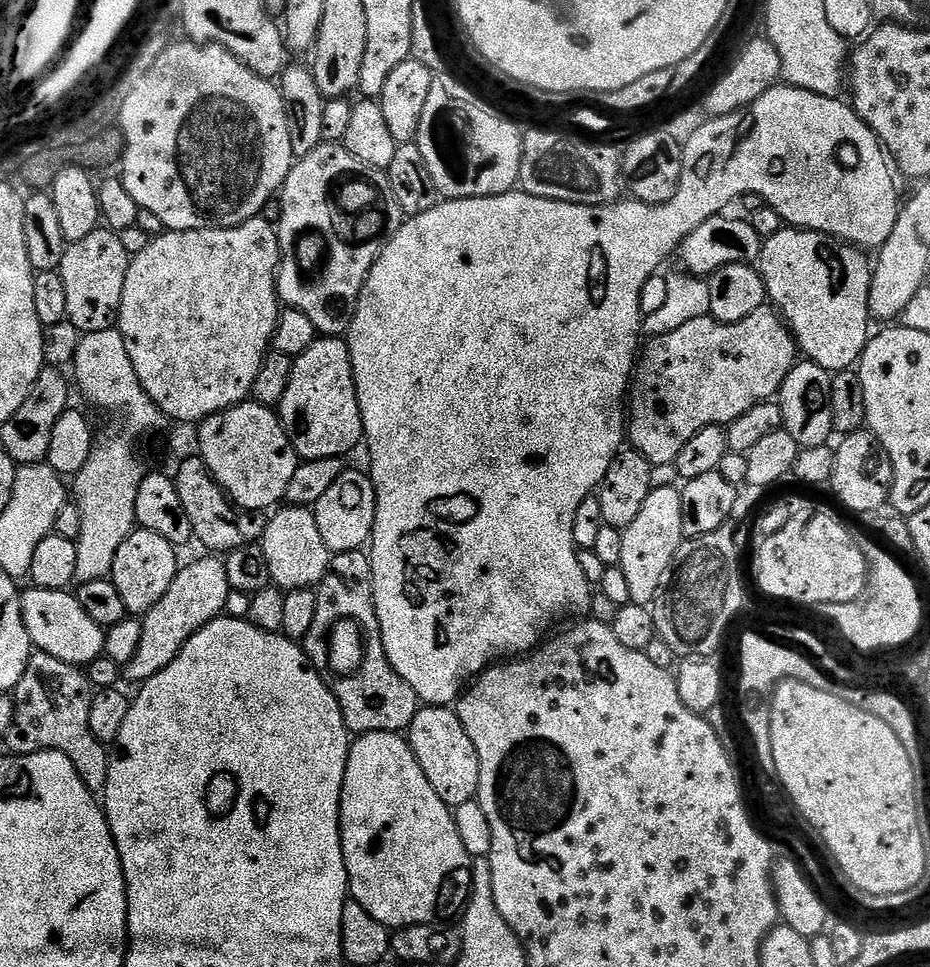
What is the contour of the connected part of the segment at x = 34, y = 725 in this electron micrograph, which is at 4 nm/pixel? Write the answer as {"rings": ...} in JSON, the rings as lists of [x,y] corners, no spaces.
{"rings":[[[33,651],[28,659],[26,670],[14,689],[16,709],[14,710],[14,722],[8,731],[6,741],[7,751],[17,756],[29,756],[31,752],[61,752],[74,762],[82,782],[93,794],[103,793],[108,777],[109,749],[101,744],[98,738],[90,730],[90,706],[94,688],[88,685],[88,680],[83,676],[81,669],[75,664],[67,664],[58,658],[50,658],[50,654]]]}

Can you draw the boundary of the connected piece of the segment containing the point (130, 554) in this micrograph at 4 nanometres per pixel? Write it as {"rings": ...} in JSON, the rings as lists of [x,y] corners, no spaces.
{"rings":[[[141,527],[133,530],[126,542],[118,546],[110,578],[114,586],[118,586],[118,594],[122,594],[122,602],[126,602],[126,610],[133,617],[143,617],[145,612],[155,606],[158,598],[162,598],[162,594],[170,590],[170,582],[174,582],[178,571],[176,552],[177,545],[166,542],[166,538],[162,538],[160,534]]]}

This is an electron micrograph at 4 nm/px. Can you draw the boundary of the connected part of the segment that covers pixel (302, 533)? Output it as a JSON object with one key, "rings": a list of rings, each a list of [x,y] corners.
{"rings":[[[284,506],[273,511],[271,516],[264,526],[262,547],[266,554],[266,566],[270,568],[272,584],[284,592],[315,589],[326,574],[334,555],[326,542],[322,542],[315,511],[312,508]]]}

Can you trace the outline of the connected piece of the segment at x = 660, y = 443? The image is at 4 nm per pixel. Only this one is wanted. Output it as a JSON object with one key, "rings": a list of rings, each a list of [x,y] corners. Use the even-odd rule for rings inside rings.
{"rings":[[[765,306],[754,310],[754,314],[750,314],[750,318],[746,318],[737,324],[719,324],[717,320],[712,319],[711,315],[696,318],[694,322],[686,322],[686,326],[680,326],[678,330],[674,330],[670,334],[649,339],[646,347],[639,353],[638,363],[630,381],[630,419],[626,424],[627,439],[635,451],[641,452],[648,459],[649,464],[653,466],[657,464],[675,464],[682,446],[686,446],[686,442],[690,442],[690,438],[694,438],[703,428],[727,426],[742,414],[746,414],[746,410],[750,410],[754,405],[771,401],[779,393],[781,386],[790,374],[790,370],[796,363],[798,363],[796,341],[793,340],[788,325],[780,319],[771,307]]]}

